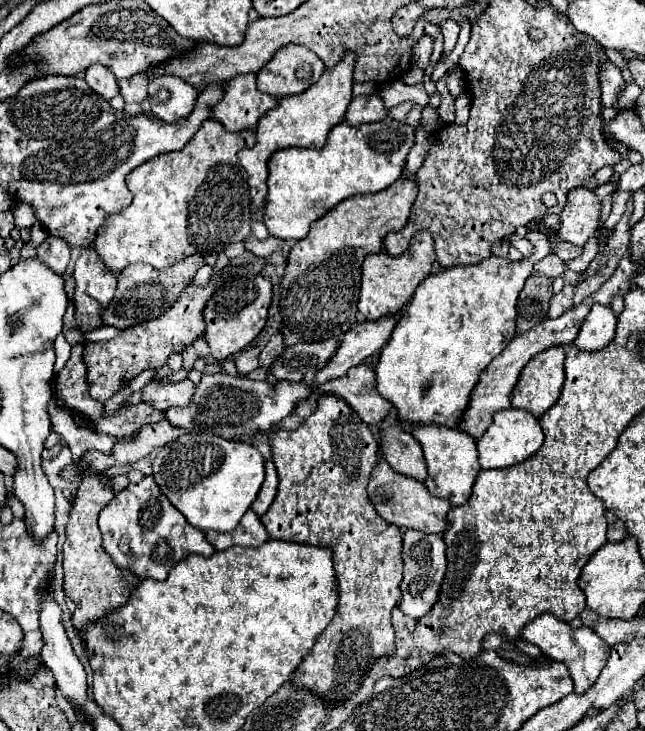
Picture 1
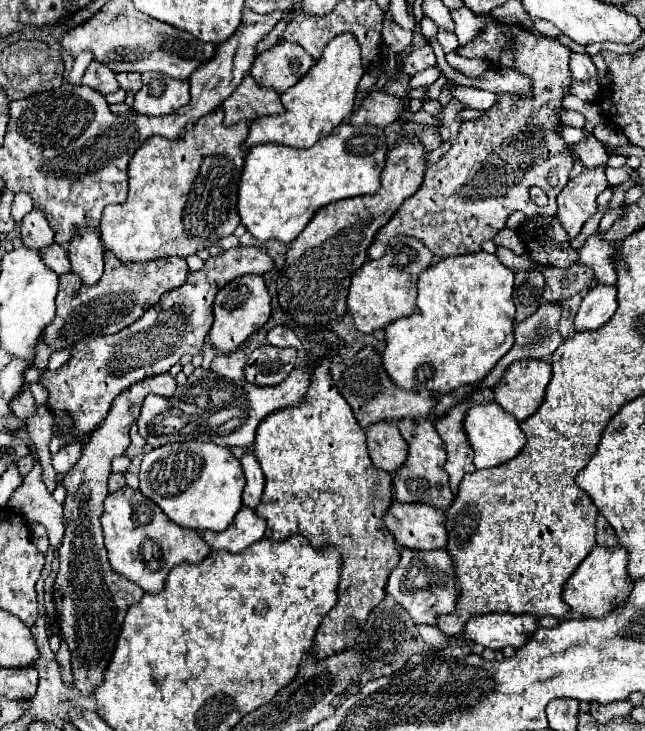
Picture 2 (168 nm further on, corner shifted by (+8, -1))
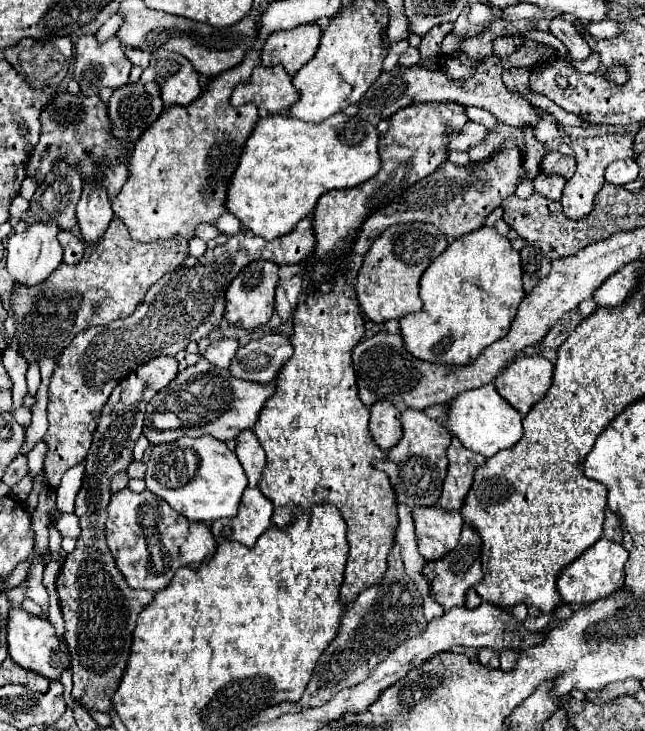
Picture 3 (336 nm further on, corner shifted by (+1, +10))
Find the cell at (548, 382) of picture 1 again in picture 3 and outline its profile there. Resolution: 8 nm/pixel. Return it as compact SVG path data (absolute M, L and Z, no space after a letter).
M543 355L519 357L495 379L497 393L515 407L521 415L527 415L529 409L547 393L551 387L553 363Z

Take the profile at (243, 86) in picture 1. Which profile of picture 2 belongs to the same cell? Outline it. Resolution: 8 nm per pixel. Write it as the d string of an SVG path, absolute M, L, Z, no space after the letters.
M246 74L236 92L228 96L222 104L224 110L224 126L232 126L238 120L246 120L248 124L254 122L256 118L270 116L282 112L282 104L278 94L272 88L260 88L256 80Z

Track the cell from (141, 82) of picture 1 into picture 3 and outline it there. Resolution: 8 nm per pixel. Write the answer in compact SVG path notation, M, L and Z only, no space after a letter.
M127 49L127 57L131 59L133 65L139 65L139 67L147 67L149 65L149 51L141 51L141 49Z

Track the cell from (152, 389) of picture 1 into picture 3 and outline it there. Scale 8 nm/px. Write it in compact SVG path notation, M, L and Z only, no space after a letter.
M163 355L159 359L151 359L143 365L139 365L135 371L131 371L111 393L109 401L105 403L97 429L93 433L93 443L91 449L87 453L85 465L87 465L87 481L83 481L83 489L79 491L77 503L75 503L75 515L81 519L81 537L77 539L77 547L73 553L67 555L65 563L61 565L59 577L57 577L57 593L59 593L59 601L61 601L61 611L63 611L63 619L65 619L65 639L67 645L71 649L71 671L73 671L73 691L71 697L85 705L91 711L101 711L101 713L109 713L113 709L111 699L115 695L115 689L121 683L123 671L127 667L127 659L131 653L131 643L133 643L133 629L135 629L135 621L137 615L153 601L153 593L151 591L137 591L131 589L127 585L127 581L123 581L119 569L115 569L115 561L111 557L111 551L107 549L105 543L105 521L107 521L107 505L111 499L109 493L109 479L119 473L119 471L127 471L127 467L133 461L133 447L137 443L137 439L141 437L143 432L143 413L147 403L151 401L151 397L155 397L157 391L161 391L163 387L167 387L171 383L171 379L175 379L175 375L179 373L177 369L177 359Z

